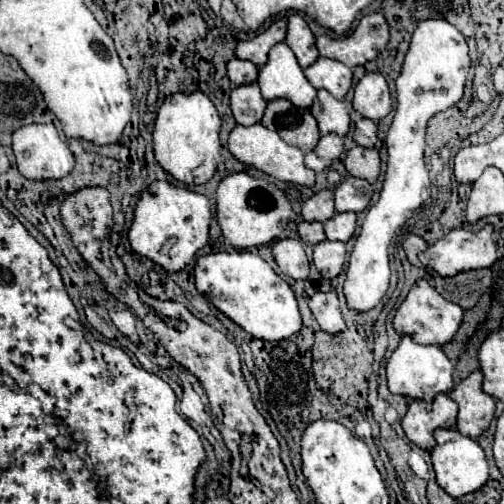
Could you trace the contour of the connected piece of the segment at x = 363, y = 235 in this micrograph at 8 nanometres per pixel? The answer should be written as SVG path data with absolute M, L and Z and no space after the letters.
M425 19L417 25L403 61L403 69L395 81L397 109L385 139L389 157L383 189L379 201L369 207L349 257L343 293L347 297L347 305L355 311L369 311L383 299L391 275L387 253L391 237L417 209L427 205L431 199L431 179L423 161L427 121L439 111L453 107L463 97L469 65L469 47L457 27L445 19Z

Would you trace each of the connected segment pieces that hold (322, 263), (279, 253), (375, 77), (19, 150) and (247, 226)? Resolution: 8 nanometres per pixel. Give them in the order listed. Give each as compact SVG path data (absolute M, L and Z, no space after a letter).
M321 241L313 247L313 263L325 279L335 279L343 271L345 243L343 241Z
M281 239L273 245L273 257L279 269L291 279L307 279L309 261L303 243L297 239Z
M365 73L355 85L353 109L367 119L379 121L391 111L391 95L381 73Z
M25 125L25 127L19 127L15 133L13 133L13 153L15 153L15 159L17 159L17 167L21 171L21 175L25 175L27 179L61 179L65 175L71 173L73 165L75 165L75 159L73 159L73 153L69 151L67 143L61 141L55 125Z
M247 173L227 175L217 189L217 221L223 231L225 245L235 249L249 249L275 241L285 229L291 215L291 203L285 193L267 179L251 177Z

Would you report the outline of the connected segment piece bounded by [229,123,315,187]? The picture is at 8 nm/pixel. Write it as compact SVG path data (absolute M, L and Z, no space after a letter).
M255 123L251 127L245 125L237 125L231 135L229 135L229 151L231 155L235 155L241 163L251 165L279 181L289 181L289 183L297 183L297 185L307 185L313 187L315 185L315 171L307 169L303 163L303 151L299 147L293 147L289 143L285 143L275 131L265 129L261 123Z

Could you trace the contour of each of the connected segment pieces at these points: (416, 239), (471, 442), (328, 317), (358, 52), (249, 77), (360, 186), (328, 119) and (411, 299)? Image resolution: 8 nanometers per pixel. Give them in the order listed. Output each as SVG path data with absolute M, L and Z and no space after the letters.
M409 235L409 237L403 241L403 249L405 249L405 255L407 255L407 259L409 259L411 265L423 267L421 261L417 259L417 255L427 249L427 243L425 243L419 235Z
M435 429L435 441L437 445L431 451L431 463L435 469L437 483L443 491L447 491L453 499L457 499L485 485L485 481L489 479L489 465L483 449L475 439L461 435L457 429Z
M335 291L315 293L309 299L309 309L325 333L339 333L345 329L339 299Z
M381 13L363 15L355 31L347 37L317 37L317 49L321 57L329 57L335 61L345 63L347 67L363 65L373 61L379 51L387 47L389 41L389 27Z
M233 57L227 63L227 77L235 83L235 85L245 85L245 83L253 83L257 79L257 67L251 61L243 61Z
M347 177L335 189L335 211L337 213L343 213L343 211L359 213L367 209L371 197L373 197L373 185L369 181Z
M321 89L311 105L311 113L319 123L319 131L321 135L327 133L337 133L341 137L345 137L345 133L349 131L349 113L347 113L347 105L339 99L335 99L331 93L327 93L325 89Z
M417 281L411 291L407 293L405 301L399 305L395 319L393 319L393 327L397 333L401 335L409 335L415 343L423 343L423 345L445 345L453 339L453 335L457 333L459 325L463 319L463 309L455 303L449 303L447 299L443 299L435 287L431 287L427 281Z

